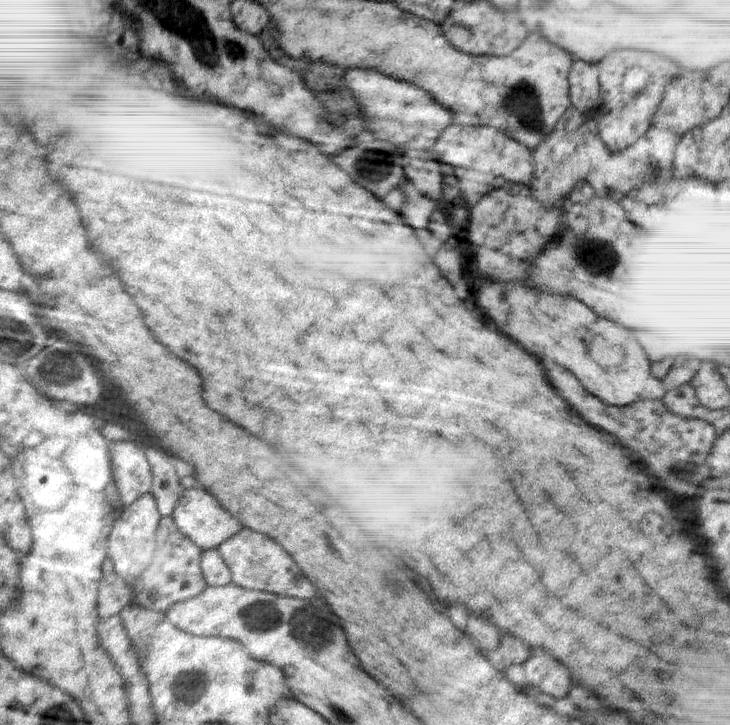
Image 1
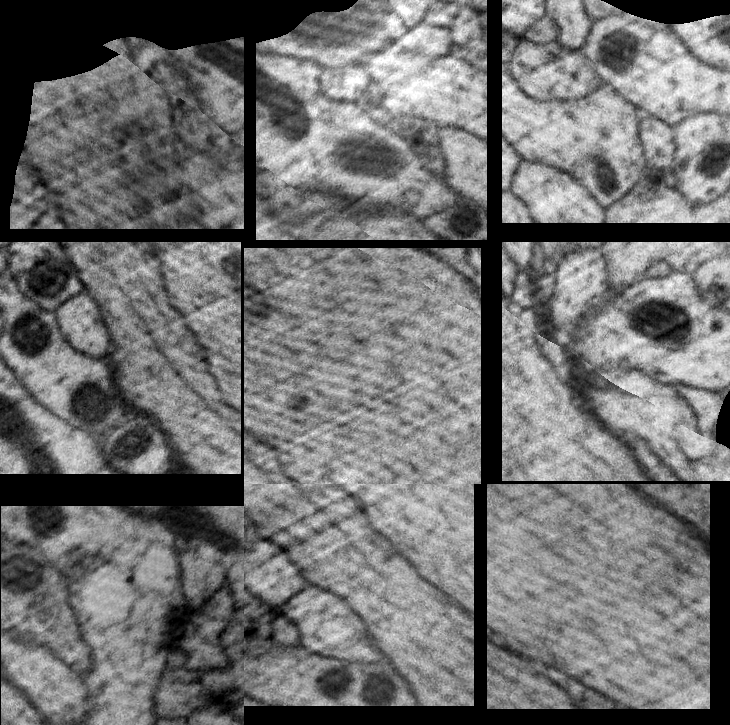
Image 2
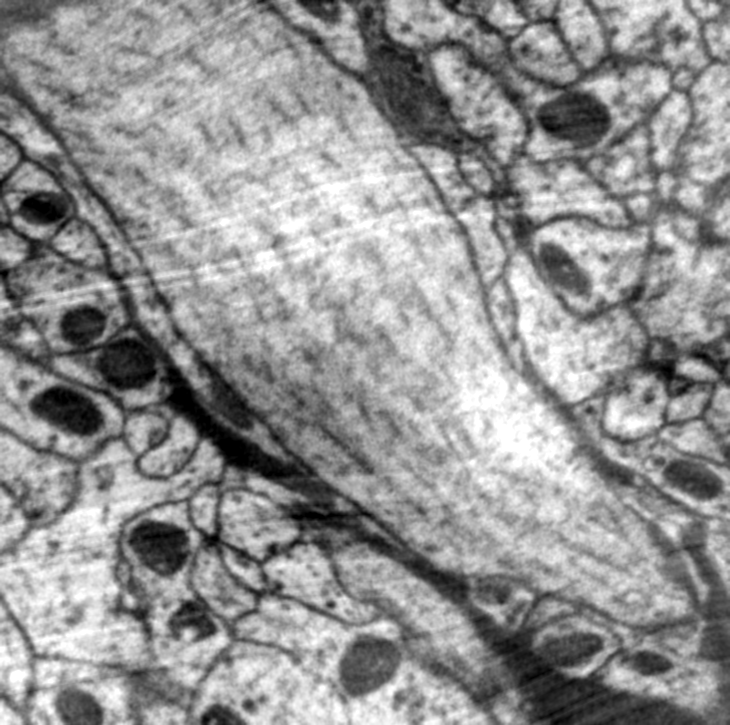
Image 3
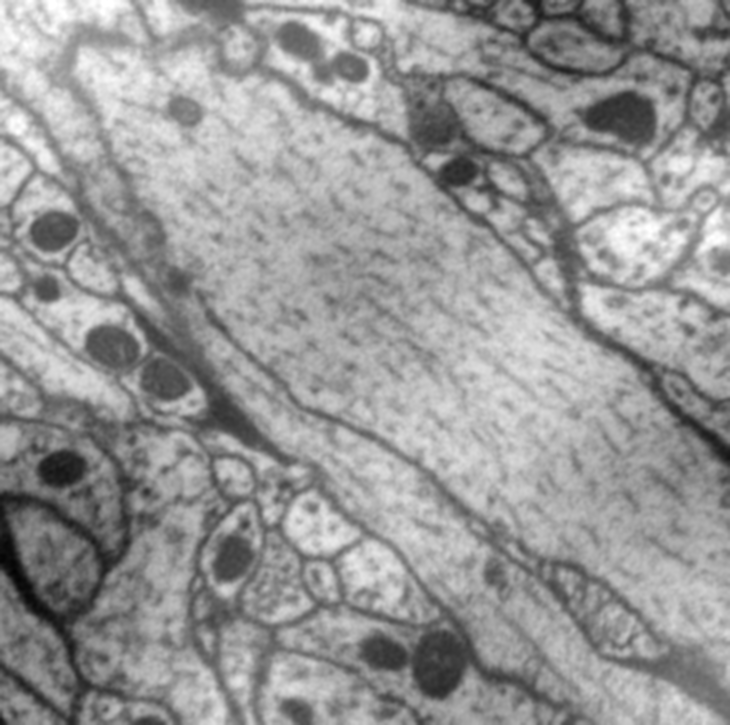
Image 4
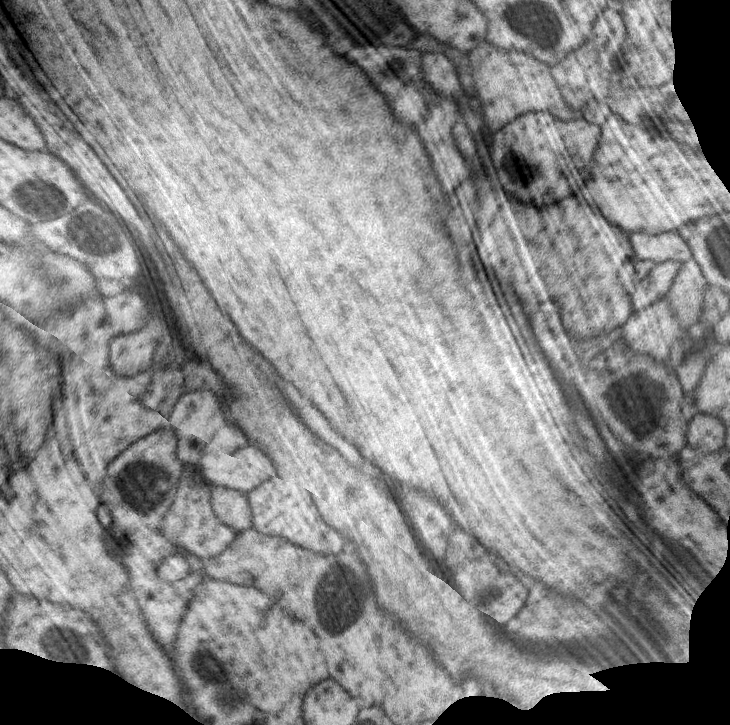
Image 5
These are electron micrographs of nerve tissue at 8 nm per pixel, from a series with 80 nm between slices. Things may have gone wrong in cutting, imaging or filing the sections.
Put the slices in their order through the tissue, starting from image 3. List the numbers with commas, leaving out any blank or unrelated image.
3, 5, 4, 1, 2

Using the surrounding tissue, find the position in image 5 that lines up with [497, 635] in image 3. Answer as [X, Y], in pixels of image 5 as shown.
[421, 554]

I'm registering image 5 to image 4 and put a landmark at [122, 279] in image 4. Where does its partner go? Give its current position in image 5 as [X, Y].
[46, 135]

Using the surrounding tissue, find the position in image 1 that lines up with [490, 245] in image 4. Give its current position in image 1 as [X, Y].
[404, 242]

